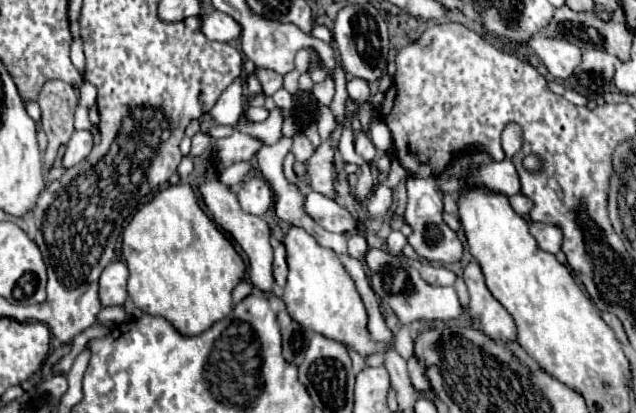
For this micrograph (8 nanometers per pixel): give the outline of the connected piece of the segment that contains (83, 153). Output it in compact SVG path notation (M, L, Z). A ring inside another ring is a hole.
M75 131L67 143L63 167L73 167L73 165L81 163L91 153L91 147L93 147L91 131Z

